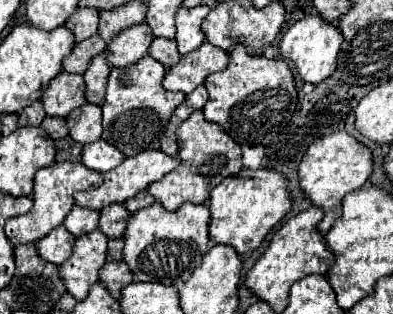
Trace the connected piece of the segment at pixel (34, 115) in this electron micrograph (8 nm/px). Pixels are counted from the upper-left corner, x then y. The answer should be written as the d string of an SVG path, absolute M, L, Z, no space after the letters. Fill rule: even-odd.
M34 101L32 105L28 105L28 107L24 107L24 109L20 111L22 125L40 125L44 117L46 117L46 113L44 113L40 101Z

